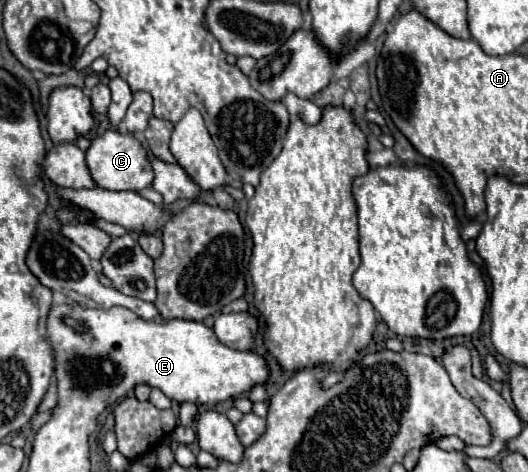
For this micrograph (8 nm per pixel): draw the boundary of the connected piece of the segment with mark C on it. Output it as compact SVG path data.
M109 130L103 136L95 136L85 152L85 164L95 186L103 190L143 190L151 186L151 166L147 166L147 148L131 134L119 134Z

